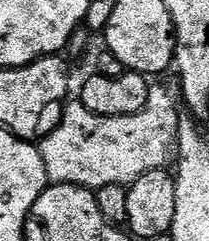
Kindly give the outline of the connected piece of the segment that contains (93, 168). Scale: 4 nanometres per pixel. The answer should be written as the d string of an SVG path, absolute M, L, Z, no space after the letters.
M157 84L150 87L148 104L144 104L144 108L132 116L96 116L88 112L88 108L84 108L80 100L67 101L60 124L40 142L47 179L54 184L67 182L73 186L85 186L96 192L104 184L126 186L144 176L144 172L169 167L175 161L178 149L179 109L179 99L174 99L164 87Z

